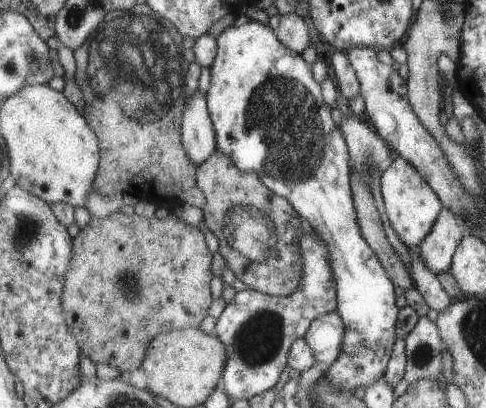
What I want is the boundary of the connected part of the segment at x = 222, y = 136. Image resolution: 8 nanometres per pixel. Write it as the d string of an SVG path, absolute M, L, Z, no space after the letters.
M244 17L232 27L229 27L222 31L218 37L218 54L215 58L214 64L210 67L211 80L208 91L205 93L210 109L212 120L216 129L216 149L225 152L236 164L242 172L248 172L255 170L261 181L274 191L277 195L288 199L295 209L304 217L305 220L310 221L314 227L314 231L318 235L318 238L326 244L328 249L328 260L333 270L334 276L337 281L338 291L338 309L344 319L346 332L342 343L341 355L337 358L335 363L332 363L325 375L326 379L335 388L342 390L343 392L354 392L360 385L367 391L367 388L375 383L377 380L385 377L388 363L390 362L394 345L397 339L397 319L399 319L399 311L401 309L397 307L397 297L395 297L395 284L389 277L387 270L383 267L379 256L376 251L368 244L368 241L363 235L357 210L356 203L351 183L351 167L350 167L350 153L348 143L345 141L344 133L338 126L338 123L334 119L332 109L326 104L326 99L323 99L323 93L321 93L321 85L313 79L313 73L311 73L311 67L307 64L307 61L301 57L300 53L288 48L277 35L275 29L271 29L268 24L260 23L256 19Z

